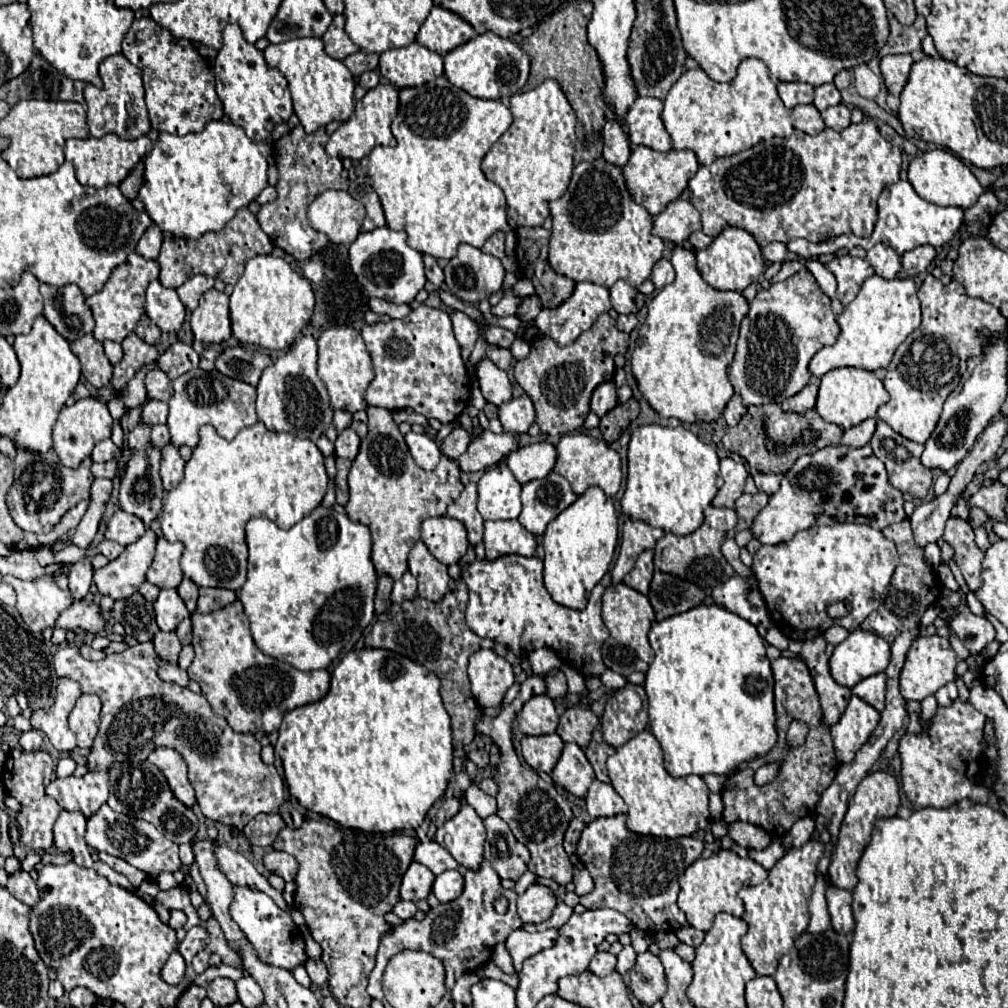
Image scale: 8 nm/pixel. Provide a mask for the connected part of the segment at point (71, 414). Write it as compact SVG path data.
M85 397L85 399L79 399L71 407L63 407L59 413L59 419L53 427L53 449L57 451L61 463L67 467L77 467L85 457L91 455L91 449L97 441L111 437L113 423L115 421L109 415L107 405L103 401L99 401L97 397Z

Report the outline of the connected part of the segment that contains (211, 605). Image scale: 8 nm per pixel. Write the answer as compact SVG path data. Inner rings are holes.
M199 589L199 601L197 601L197 611L199 613L211 613L215 609L221 609L229 603L233 603L237 599L235 591L229 591L229 589Z

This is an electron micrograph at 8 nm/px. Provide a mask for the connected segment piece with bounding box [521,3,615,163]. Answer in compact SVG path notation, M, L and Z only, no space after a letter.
M571 3L565 9L553 13L547 21L535 29L535 33L523 39L521 47L531 57L529 83L527 87L537 87L547 77L557 79L561 89L565 91L567 99L577 117L575 149L577 149L577 163L579 161L595 161L601 157L603 151L603 137L601 129L609 119L615 119L615 113L605 105L601 97L603 89L603 71L595 49L587 41L587 23L589 17L583 15L579 3Z

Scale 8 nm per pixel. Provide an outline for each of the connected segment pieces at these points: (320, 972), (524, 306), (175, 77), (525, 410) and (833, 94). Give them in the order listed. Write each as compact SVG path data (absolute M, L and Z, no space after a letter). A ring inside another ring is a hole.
M309 959L311 961L311 981L313 981L313 987L317 989L317 987L321 987L323 983L327 983L327 977L329 977L329 973L327 973L327 967L323 965L323 961L321 959Z
M525 297L525 301L519 305L519 311L517 311L517 317L521 321L533 321L543 309L543 303L539 301L539 297Z
M151 17L135 19L129 27L125 39L123 39L123 55L141 69L143 85L145 85L145 103L151 119L151 127L157 131L167 131L175 135L195 133L201 131L209 121L223 117L223 103L219 101L215 93L215 75L211 71L211 65L207 59L203 59L197 49L187 39L177 39L171 35L171 31L163 29L159 23L155 23Z
M513 397L511 401L503 403L499 407L499 421L505 427L505 431L511 433L527 433L529 425L535 421L533 403L529 397Z
M833 83L815 87L815 101L813 101L813 105L815 105L819 111L825 111L827 107L839 105L839 103L841 103L841 93L837 91L837 87L835 87Z

